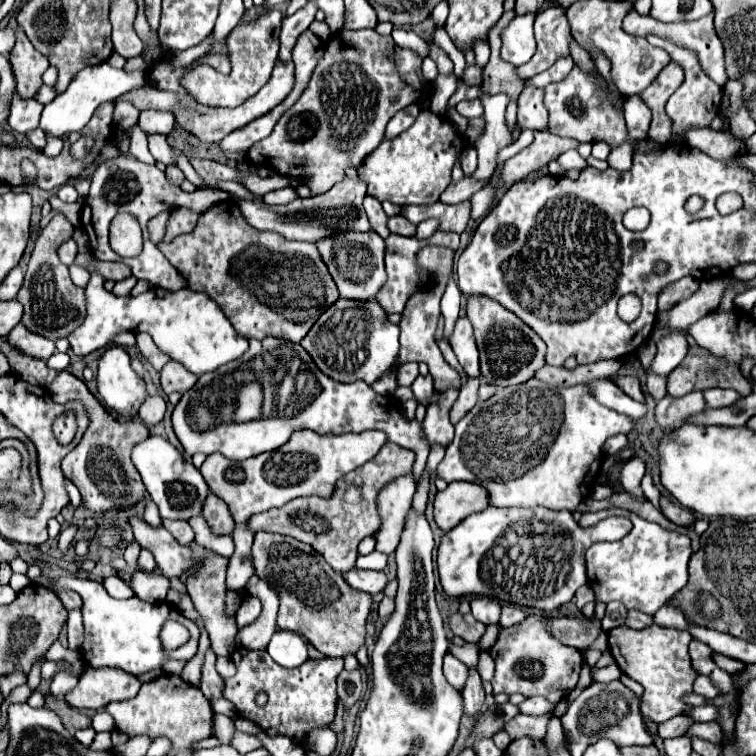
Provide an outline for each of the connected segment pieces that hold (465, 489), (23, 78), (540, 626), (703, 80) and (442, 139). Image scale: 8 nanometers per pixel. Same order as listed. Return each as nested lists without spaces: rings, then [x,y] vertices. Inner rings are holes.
[[[452,481],[434,499],[434,521],[442,531],[450,531],[462,519],[488,507],[488,491],[478,483]]]
[[[18,27],[16,45],[10,51],[10,63],[18,83],[18,95],[22,99],[32,99],[42,87],[42,73],[48,69],[48,59],[40,55],[28,41],[24,31]]]
[[[532,613],[512,627],[500,627],[498,639],[488,651],[496,663],[492,679],[494,693],[522,693],[524,697],[540,695],[550,703],[558,703],[576,687],[584,663],[582,653],[576,651],[576,647],[558,643],[558,639],[546,629],[546,621],[546,615]]]
[[[648,35],[646,39],[648,39],[648,43],[666,49],[670,53],[672,61],[676,61],[684,67],[684,75],[686,75],[684,83],[678,87],[678,91],[666,103],[666,113],[674,121],[674,133],[680,135],[688,127],[708,127],[710,121],[718,115],[718,109],[720,109],[720,85],[716,85],[712,79],[708,79],[708,75],[702,71],[702,67],[698,63],[694,51],[688,51],[688,49],[672,43],[670,39],[662,39],[658,35]]]
[[[422,109],[410,129],[392,141],[382,141],[376,151],[366,157],[364,165],[360,167],[360,175],[368,183],[368,193],[380,201],[390,201],[396,205],[436,203],[440,193],[450,183],[452,167],[458,155],[464,151],[454,149],[456,141],[458,131],[446,117]]]

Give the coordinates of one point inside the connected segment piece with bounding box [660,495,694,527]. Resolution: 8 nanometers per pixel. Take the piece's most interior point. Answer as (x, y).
(676, 514)

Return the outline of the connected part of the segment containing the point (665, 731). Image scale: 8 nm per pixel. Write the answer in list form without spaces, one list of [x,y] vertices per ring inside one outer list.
[[[686,715],[672,717],[672,719],[664,721],[664,723],[658,727],[658,735],[660,735],[662,739],[686,735],[686,731],[690,729],[690,725],[692,725],[692,723],[694,723],[694,719],[690,719],[690,717],[686,717]]]

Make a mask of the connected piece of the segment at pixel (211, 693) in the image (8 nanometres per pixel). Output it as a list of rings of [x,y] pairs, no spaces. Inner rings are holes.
[[[209,648],[204,655],[204,665],[202,665],[202,679],[200,679],[200,691],[210,699],[222,697],[222,679],[215,669],[216,655]]]

